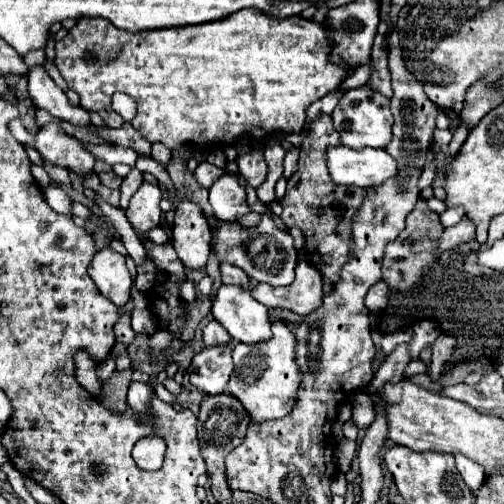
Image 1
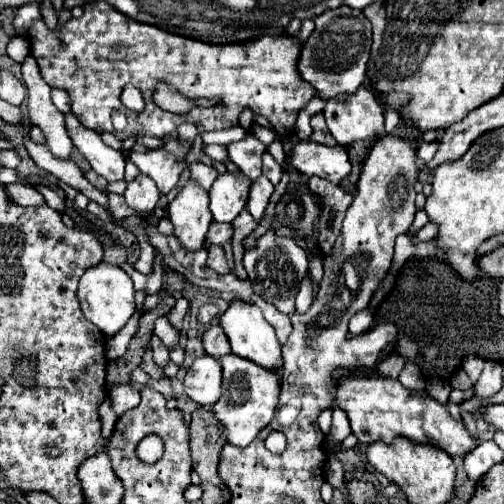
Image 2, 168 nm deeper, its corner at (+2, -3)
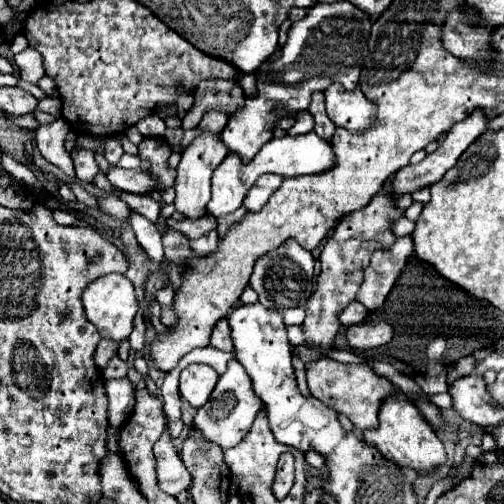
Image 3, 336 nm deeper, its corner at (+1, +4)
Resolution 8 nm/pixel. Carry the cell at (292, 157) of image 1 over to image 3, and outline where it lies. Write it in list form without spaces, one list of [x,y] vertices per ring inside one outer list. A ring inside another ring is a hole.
[[[289,238],[275,250],[261,256],[255,262],[251,274],[251,288],[259,294],[259,302],[269,310],[281,314],[285,324],[301,324],[305,318],[305,300],[313,292],[313,256],[297,240]]]

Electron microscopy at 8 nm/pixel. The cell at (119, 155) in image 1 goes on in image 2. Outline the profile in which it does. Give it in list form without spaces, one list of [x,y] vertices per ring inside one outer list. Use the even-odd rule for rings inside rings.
[[[154,149],[154,151],[146,151],[146,153],[130,153],[132,163],[146,173],[148,177],[152,177],[160,189],[162,195],[166,195],[170,189],[176,187],[180,173],[188,167],[188,163],[184,159],[178,159],[176,155],[168,153],[166,149]]]

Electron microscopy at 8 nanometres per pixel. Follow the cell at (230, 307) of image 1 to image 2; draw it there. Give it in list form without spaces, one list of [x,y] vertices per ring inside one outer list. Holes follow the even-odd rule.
[[[234,301],[230,303],[228,311],[220,315],[220,327],[224,329],[224,333],[228,335],[228,341],[232,345],[232,353],[238,357],[244,357],[260,367],[266,367],[270,371],[280,371],[282,369],[282,345],[276,339],[274,327],[264,319],[262,311],[256,305],[248,305],[242,301]]]

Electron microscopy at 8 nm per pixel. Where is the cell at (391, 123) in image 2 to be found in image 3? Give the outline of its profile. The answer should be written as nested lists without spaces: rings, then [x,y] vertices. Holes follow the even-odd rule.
[[[475,110],[475,112],[469,114],[465,120],[453,124],[451,130],[445,134],[441,146],[439,146],[433,154],[427,154],[427,158],[425,158],[423,162],[419,162],[419,164],[407,164],[407,166],[403,166],[403,168],[393,176],[391,186],[393,186],[395,196],[403,196],[403,194],[407,194],[407,192],[415,192],[415,190],[419,190],[419,188],[423,188],[423,186],[431,186],[433,182],[441,180],[441,174],[445,174],[449,168],[453,168],[455,162],[459,160],[459,156],[467,150],[467,146],[469,146],[479,134],[483,134],[483,132],[489,128],[489,122],[491,122],[491,118],[489,118],[485,112]]]

